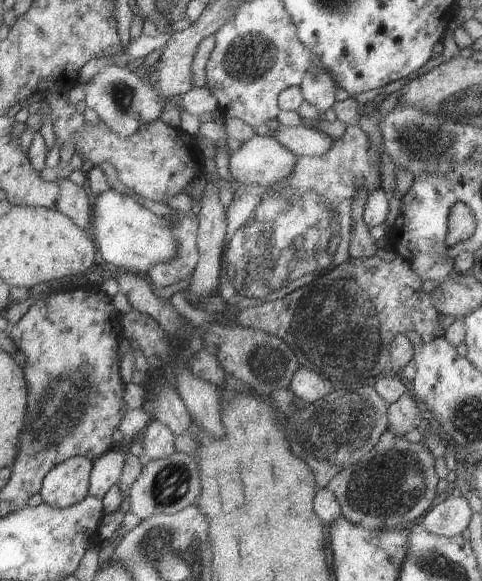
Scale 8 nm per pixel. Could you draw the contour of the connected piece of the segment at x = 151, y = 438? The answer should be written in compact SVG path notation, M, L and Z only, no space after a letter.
M157 420L147 424L142 443L143 452L140 458L143 463L167 458L177 451L174 432L165 423Z

